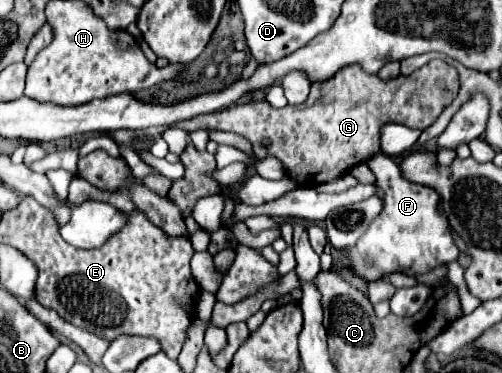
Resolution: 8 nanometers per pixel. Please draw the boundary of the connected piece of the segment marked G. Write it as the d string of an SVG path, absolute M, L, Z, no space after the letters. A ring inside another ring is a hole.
M441 59L429 61L425 65L425 73L419 71L419 75L412 73L410 76L401 74L397 79L389 79L389 81L383 81L379 75L367 73L365 69L361 69L355 63L355 65L343 67L341 71L335 73L335 77L331 77L327 81L313 83L307 101L301 105L293 105L293 107L285 105L281 109L275 109L265 101L249 101L243 105L229 107L221 113L199 115L195 119L177 123L175 127L181 127L185 131L195 131L201 127L201 129L219 129L219 131L239 133L251 141L257 157L262 158L262 155L277 157L283 163L283 167L287 169L289 177L297 185L315 187L315 185L329 183L329 181L343 177L353 165L369 161L375 153L379 153L383 125L401 123L401 125L409 125L413 129L427 129L429 125L433 125L433 121L439 117L439 113L457 97L457 89L459 89L459 77L457 77L455 67L447 65ZM265 139L269 141L269 147L263 147L261 141L265 141Z

